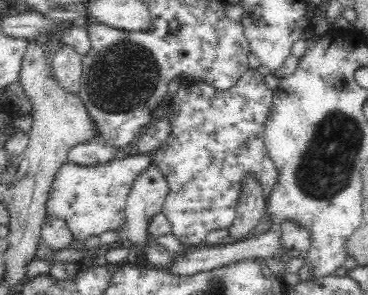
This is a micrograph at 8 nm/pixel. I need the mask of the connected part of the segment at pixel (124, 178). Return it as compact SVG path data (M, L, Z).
M152 153L126 155L94 166L82 166L66 161L53 170L54 178L48 193L45 214L63 220L76 242L90 236L101 236L108 230L119 231L123 210L132 184L151 164Z

